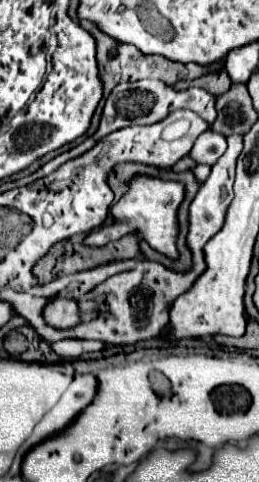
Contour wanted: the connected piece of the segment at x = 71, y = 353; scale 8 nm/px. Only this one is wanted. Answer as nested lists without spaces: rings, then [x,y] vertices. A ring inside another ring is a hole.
[[[73,339],[71,341],[59,341],[51,347],[61,359],[79,359],[83,353],[105,349],[105,345],[99,341],[73,341]]]

